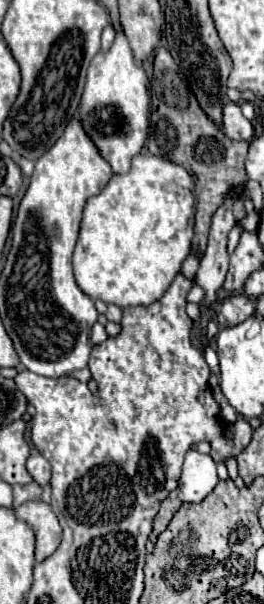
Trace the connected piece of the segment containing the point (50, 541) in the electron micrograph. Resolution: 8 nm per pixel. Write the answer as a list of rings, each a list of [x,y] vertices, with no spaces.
[[[36,499],[20,505],[16,509],[16,515],[22,521],[28,521],[28,525],[32,525],[36,533],[36,561],[40,563],[50,557],[62,541],[62,527],[52,507],[42,499]]]

